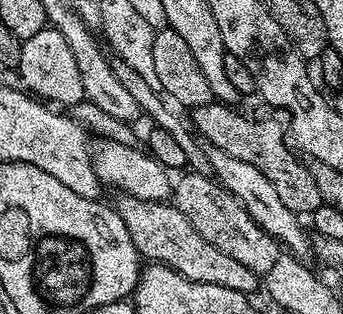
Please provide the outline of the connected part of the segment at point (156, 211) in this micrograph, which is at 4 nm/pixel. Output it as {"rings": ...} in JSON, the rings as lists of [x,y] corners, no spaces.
{"rings":[[[121,195],[120,201],[114,204],[116,212],[126,222],[126,230],[130,230],[130,238],[145,261],[165,264],[178,274],[190,278],[190,282],[210,282],[218,286],[230,286],[230,290],[238,290],[252,294],[258,288],[257,273],[246,270],[242,262],[230,258],[230,254],[222,254],[218,246],[210,246],[194,226],[171,203],[159,200],[143,200],[133,196]]]}

